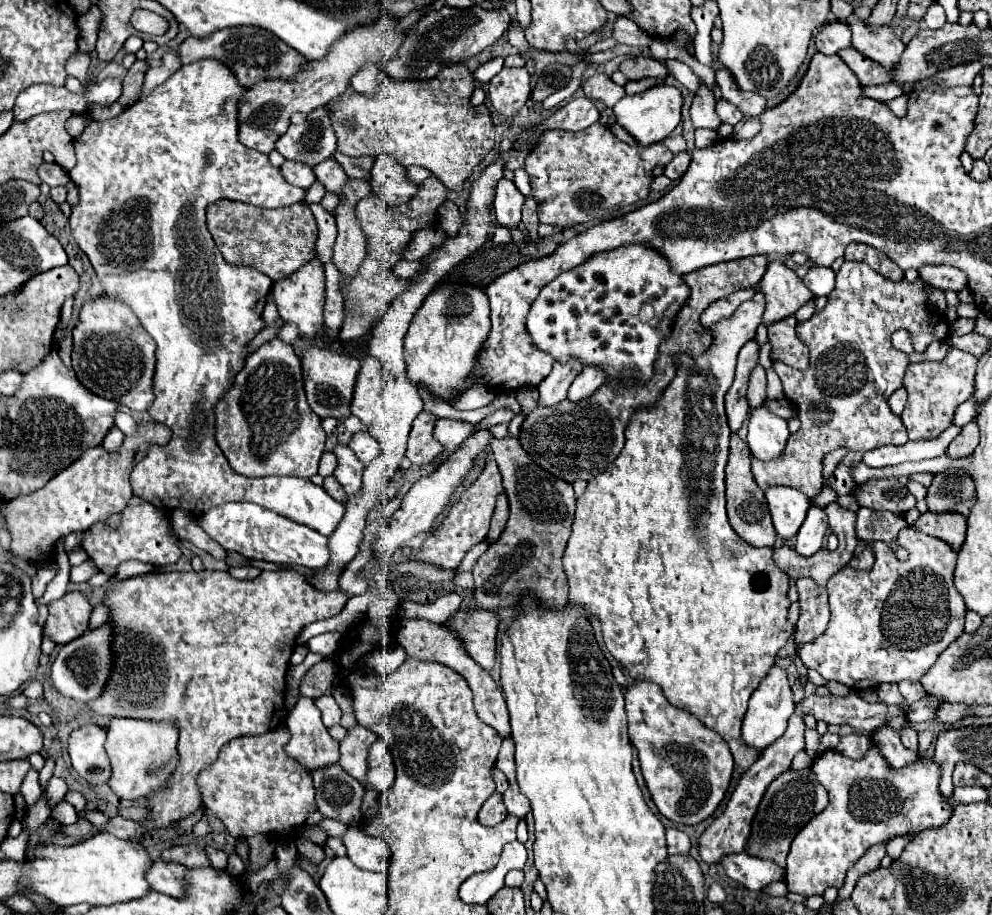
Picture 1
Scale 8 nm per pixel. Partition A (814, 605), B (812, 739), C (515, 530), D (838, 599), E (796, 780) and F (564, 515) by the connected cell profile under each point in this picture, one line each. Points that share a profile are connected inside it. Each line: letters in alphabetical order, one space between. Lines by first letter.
A
B
C F
D
E

